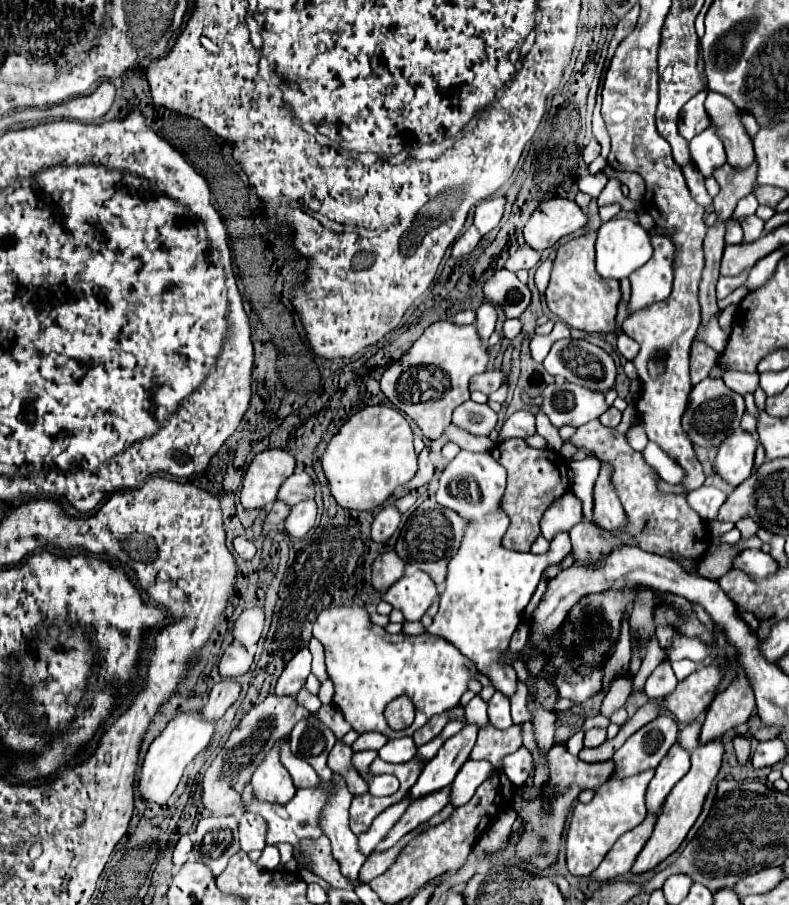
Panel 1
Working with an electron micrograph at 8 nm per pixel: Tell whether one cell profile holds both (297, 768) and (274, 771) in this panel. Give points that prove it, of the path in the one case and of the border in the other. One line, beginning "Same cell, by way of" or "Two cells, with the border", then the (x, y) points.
Two cells, with the border (278, 744), (279, 761), (281, 761), (281, 763), (286, 767), (286, 770), (288, 770), (297, 789)

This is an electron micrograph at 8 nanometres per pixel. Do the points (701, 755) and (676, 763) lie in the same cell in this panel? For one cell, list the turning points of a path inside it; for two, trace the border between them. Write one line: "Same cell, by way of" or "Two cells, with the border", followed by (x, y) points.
Two cells, with the border (657, 815), (659, 815), (661, 807), (664, 805), (672, 788), (690, 771), (691, 751)

